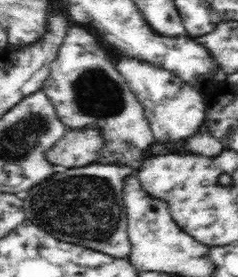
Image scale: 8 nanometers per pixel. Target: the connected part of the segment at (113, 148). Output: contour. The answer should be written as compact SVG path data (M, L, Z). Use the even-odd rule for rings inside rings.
M72 23L57 52L58 55L51 63L49 76L41 90L54 103L54 110L60 121L70 130L98 126L104 136L104 150L102 157L98 159L98 164L124 164L132 166L137 171L146 159L143 157L145 151L155 142L155 139L148 120L145 118L143 105L126 83L124 76L117 70L105 43L88 28Z

